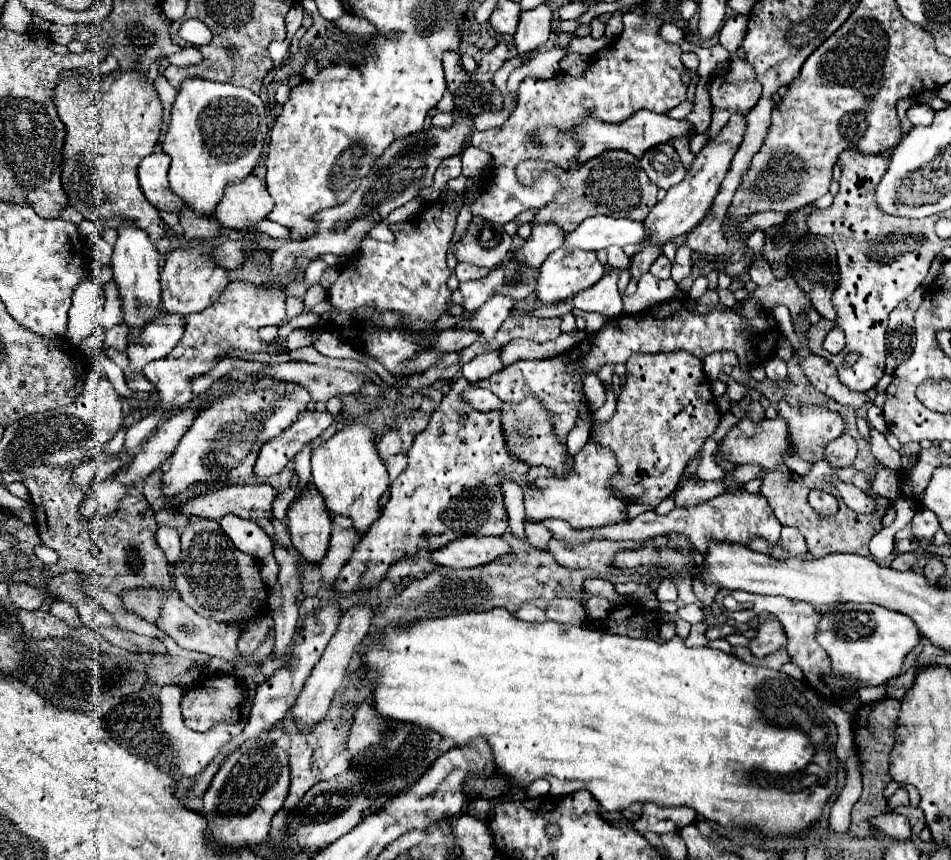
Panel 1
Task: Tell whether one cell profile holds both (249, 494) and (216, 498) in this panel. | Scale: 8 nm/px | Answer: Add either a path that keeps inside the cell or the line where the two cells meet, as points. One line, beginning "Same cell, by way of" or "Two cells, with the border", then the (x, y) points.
Same cell, by way of (232, 494)

